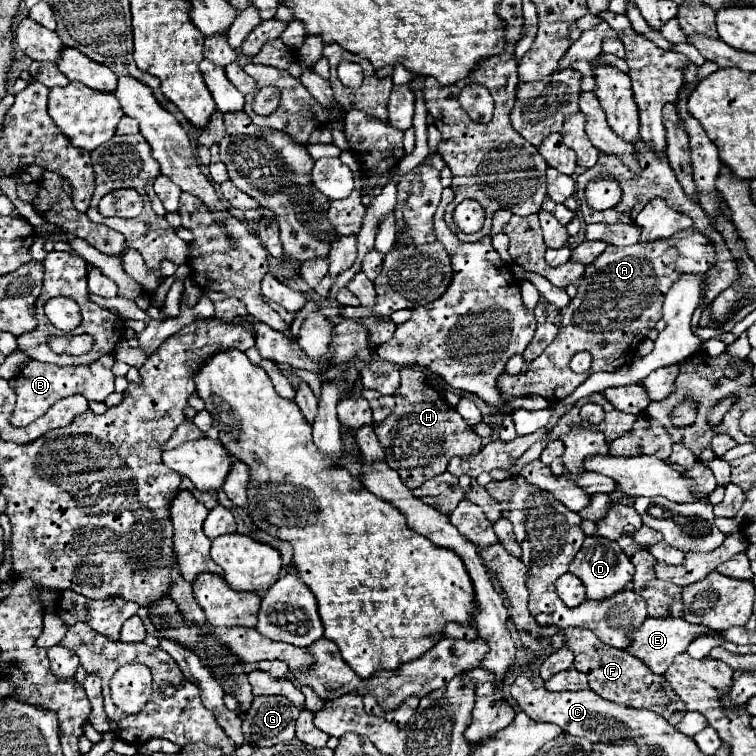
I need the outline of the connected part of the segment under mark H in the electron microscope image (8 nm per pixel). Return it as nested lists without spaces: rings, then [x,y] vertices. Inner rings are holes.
[[[407,366],[401,368],[399,388],[399,394],[395,394],[395,412],[381,424],[375,424],[375,434],[379,434],[379,442],[383,442],[387,464],[399,472],[407,488],[415,490],[425,480],[445,472],[449,458],[477,454],[483,440],[463,418],[459,418],[459,414],[443,400],[443,396],[425,382],[425,374],[421,370]]]

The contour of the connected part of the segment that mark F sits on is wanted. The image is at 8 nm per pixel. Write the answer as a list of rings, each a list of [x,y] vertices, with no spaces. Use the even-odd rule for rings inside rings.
[[[565,628],[563,634],[565,634],[565,648],[571,648],[575,654],[573,666],[579,672],[587,672],[589,688],[593,692],[597,692],[601,698],[629,706],[629,708],[653,710],[653,712],[661,714],[671,726],[677,726],[683,720],[683,716],[687,712],[685,704],[671,690],[671,686],[667,686],[665,676],[653,674],[639,658],[633,658],[625,650],[617,650],[617,648],[611,648],[611,646],[599,642],[599,638],[595,638],[595,634],[591,630]]]

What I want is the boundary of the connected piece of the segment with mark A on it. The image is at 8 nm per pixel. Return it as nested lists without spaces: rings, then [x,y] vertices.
[[[695,228],[679,230],[665,240],[637,242],[627,248],[607,246],[607,250],[587,266],[583,278],[577,282],[577,296],[561,310],[563,322],[555,340],[525,368],[525,372],[501,372],[497,378],[499,392],[503,396],[539,394],[549,402],[567,398],[587,378],[569,368],[569,360],[579,350],[591,352],[593,372],[613,372],[631,362],[639,342],[659,322],[663,298],[673,286],[677,274],[705,274],[711,266],[715,266],[715,244]]]

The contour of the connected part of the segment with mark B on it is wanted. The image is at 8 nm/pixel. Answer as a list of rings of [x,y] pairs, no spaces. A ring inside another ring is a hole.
[[[111,354],[95,360],[89,366],[65,366],[65,368],[55,366],[55,364],[43,364],[39,360],[31,360],[17,376],[17,388],[15,388],[17,408],[13,412],[11,424],[27,426],[35,418],[43,416],[43,412],[47,412],[57,400],[67,398],[71,394],[83,394],[87,400],[99,400],[99,402],[105,400],[113,392],[113,380],[115,380],[111,372],[113,362],[115,358]]]

